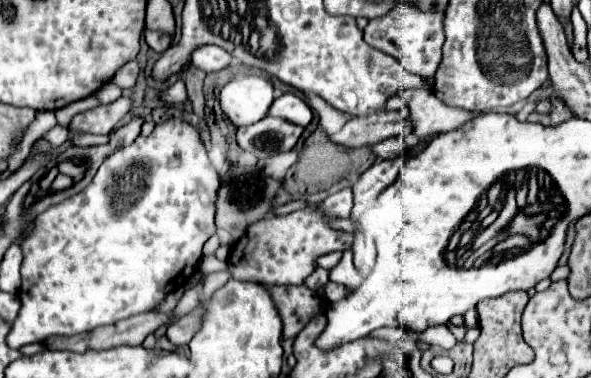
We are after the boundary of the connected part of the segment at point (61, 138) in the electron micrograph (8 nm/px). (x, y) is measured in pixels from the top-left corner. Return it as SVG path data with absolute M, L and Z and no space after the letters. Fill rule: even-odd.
M56 124L56 126L54 126L54 128L50 128L50 130L48 130L44 136L40 136L40 140L48 142L48 144L50 144L50 148L54 150L54 148L62 146L62 144L68 140L68 136L70 136L68 128L64 128L64 126Z

